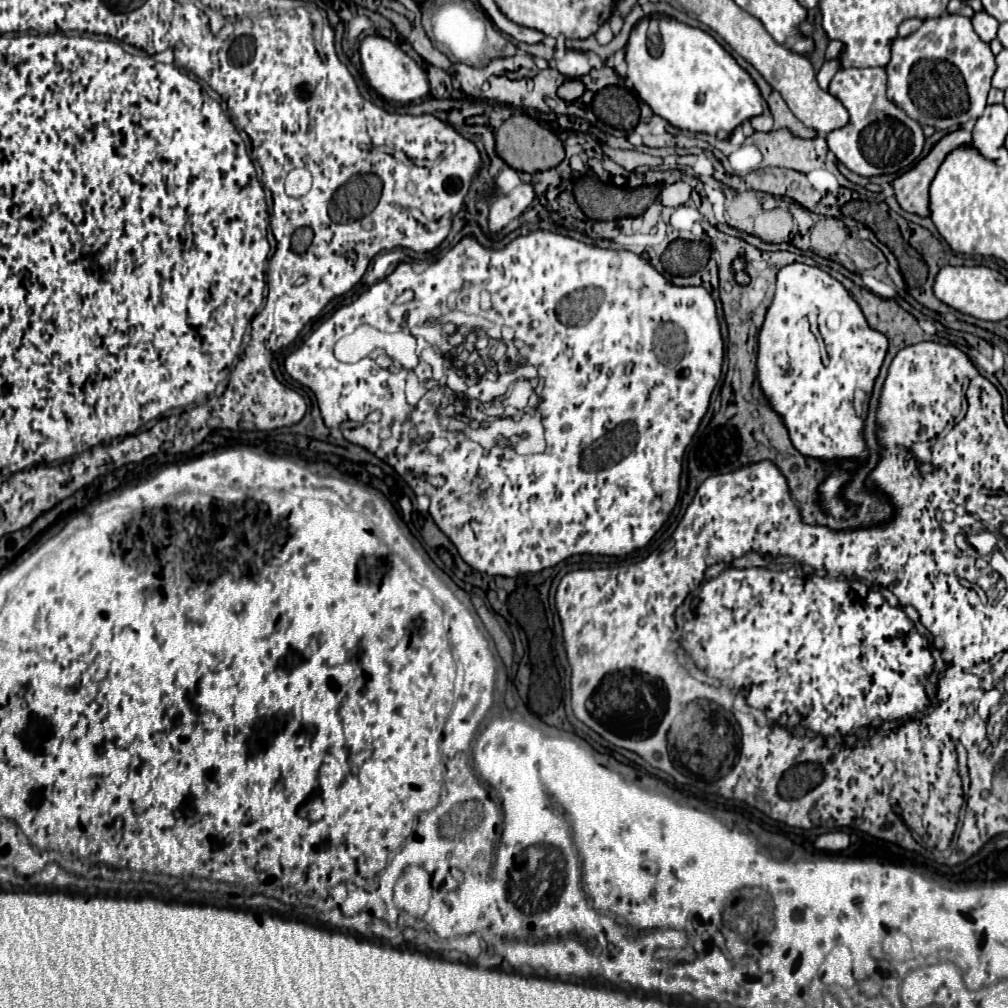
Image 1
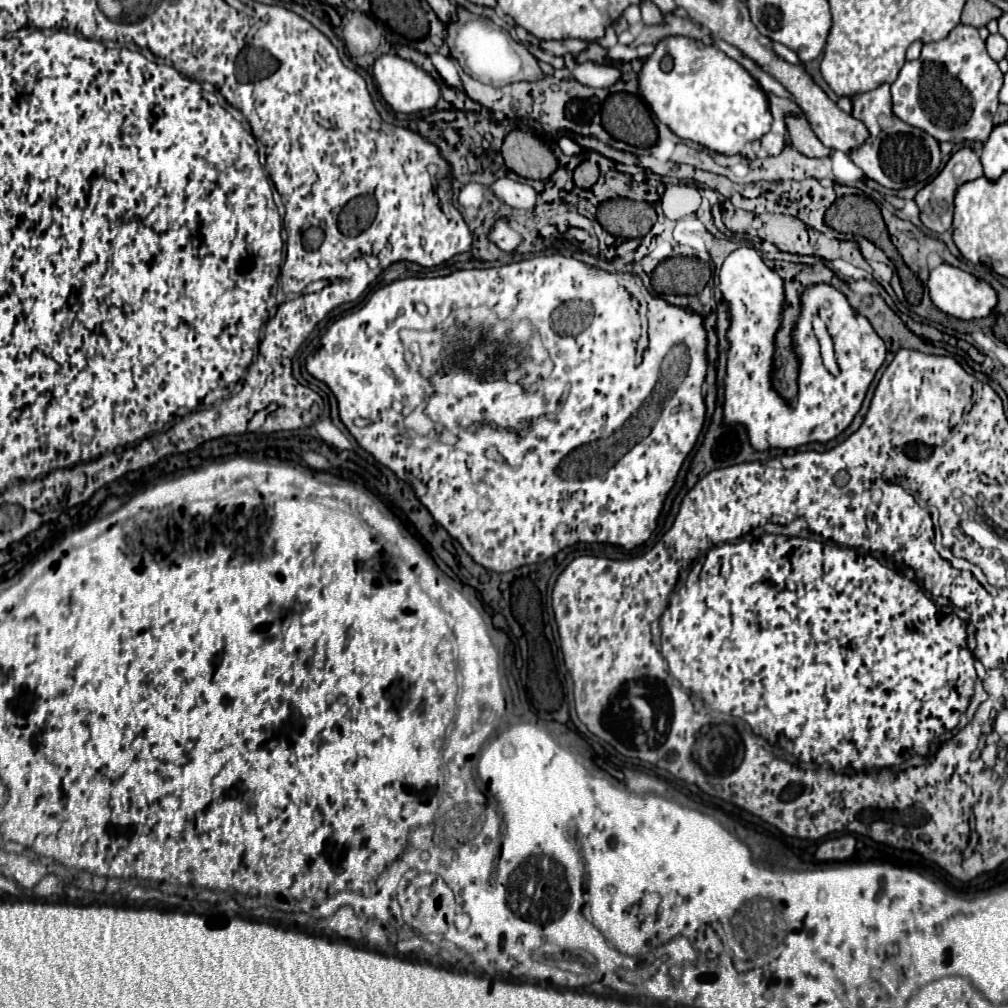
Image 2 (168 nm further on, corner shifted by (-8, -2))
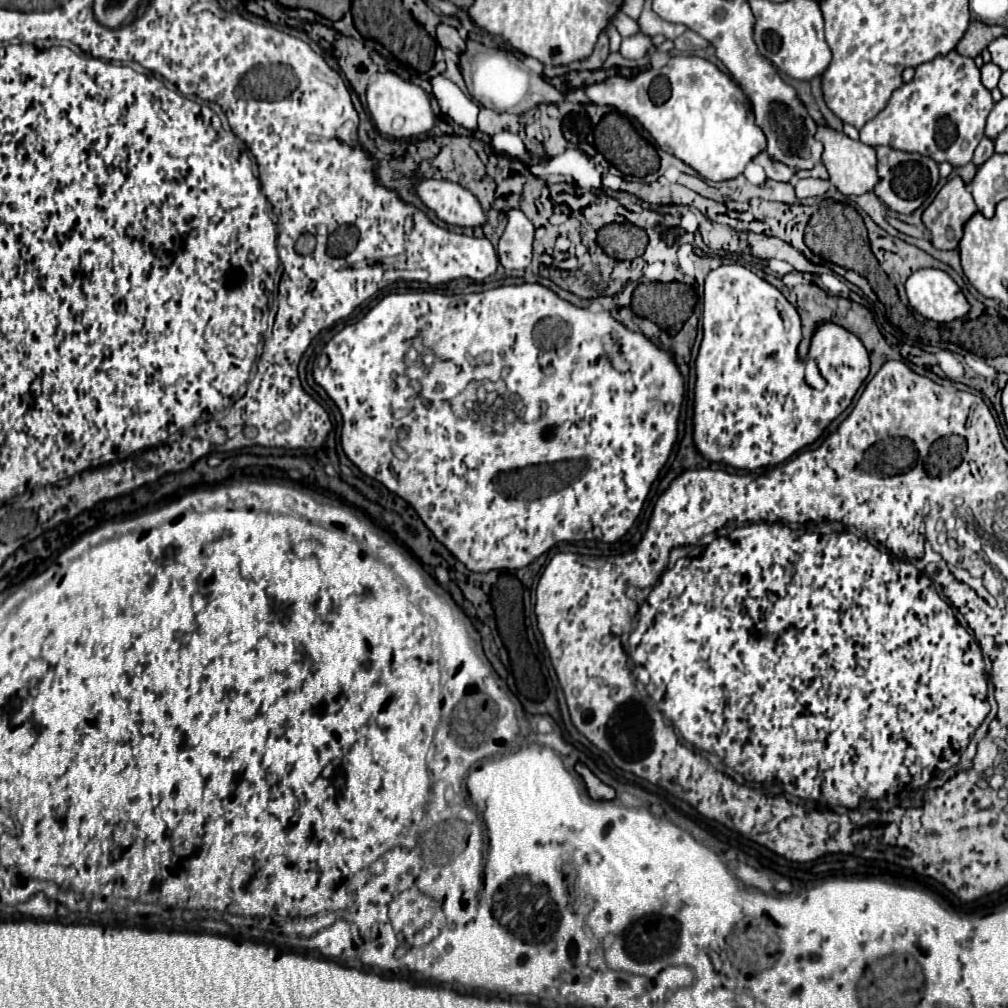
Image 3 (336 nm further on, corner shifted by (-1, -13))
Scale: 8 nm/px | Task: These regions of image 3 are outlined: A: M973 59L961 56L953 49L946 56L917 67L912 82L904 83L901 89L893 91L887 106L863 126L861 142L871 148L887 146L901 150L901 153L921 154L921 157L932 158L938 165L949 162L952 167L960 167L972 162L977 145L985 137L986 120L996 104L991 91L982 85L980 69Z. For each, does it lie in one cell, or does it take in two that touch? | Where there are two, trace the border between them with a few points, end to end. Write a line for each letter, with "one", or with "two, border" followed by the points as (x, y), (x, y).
A: one

